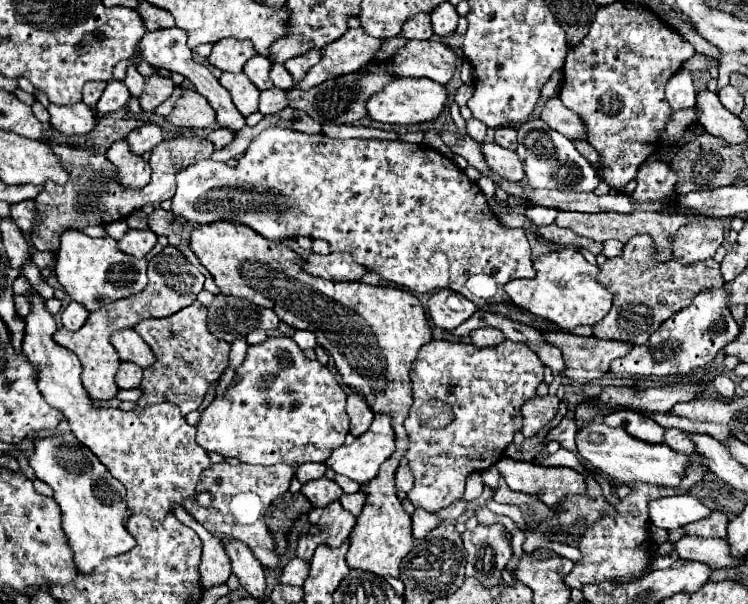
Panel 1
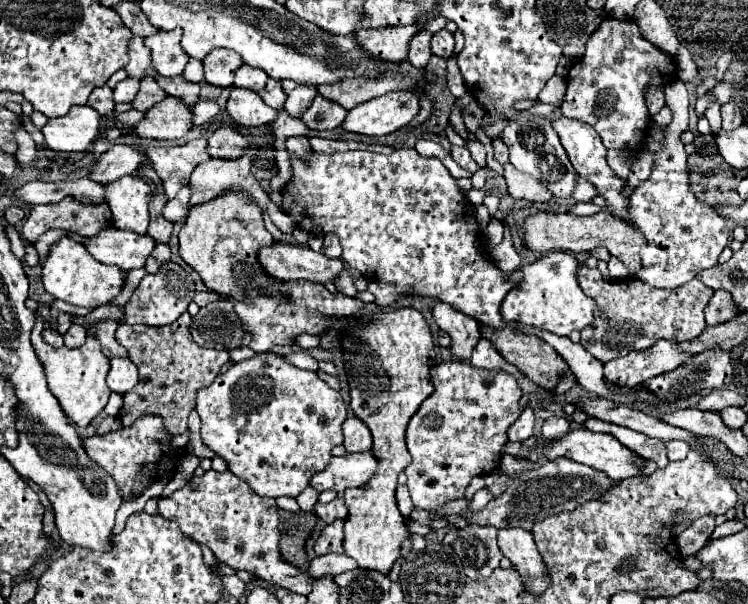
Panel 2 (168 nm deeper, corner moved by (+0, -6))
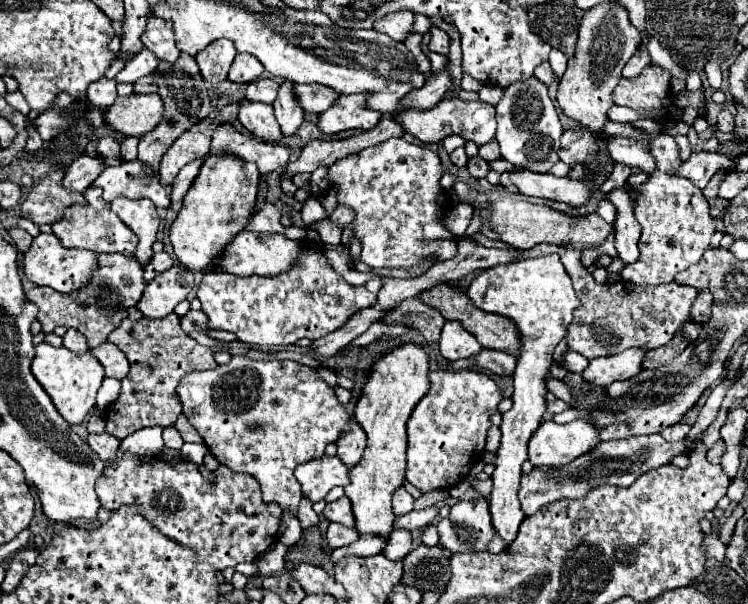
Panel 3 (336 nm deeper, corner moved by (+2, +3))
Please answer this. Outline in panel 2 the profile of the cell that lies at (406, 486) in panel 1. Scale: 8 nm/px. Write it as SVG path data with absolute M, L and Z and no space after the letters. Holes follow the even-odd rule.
M398 485L398 489L396 489L396 501L398 501L398 509L402 511L402 515L404 515L404 517L408 517L414 505L412 505L410 491L408 491L408 487L406 487L406 485Z

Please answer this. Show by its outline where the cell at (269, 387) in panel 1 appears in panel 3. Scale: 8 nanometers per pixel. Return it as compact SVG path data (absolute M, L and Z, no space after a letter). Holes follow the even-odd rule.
M232 356L226 366L186 374L178 384L176 394L182 404L182 414L202 436L212 456L234 472L252 474L262 486L262 500L278 504L284 512L294 516L298 514L298 504L302 500L294 468L320 458L324 448L336 442L348 430L348 422L352 420L346 408L338 402L334 390L318 376L318 372L294 360L256 362L246 356Z

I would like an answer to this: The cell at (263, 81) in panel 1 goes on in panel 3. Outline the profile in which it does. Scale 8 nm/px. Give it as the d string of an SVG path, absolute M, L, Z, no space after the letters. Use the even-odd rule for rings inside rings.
M236 54L232 68L228 72L228 78L230 78L230 82L236 82L236 84L248 84L248 82L258 80L262 74L264 74L262 64L254 56Z

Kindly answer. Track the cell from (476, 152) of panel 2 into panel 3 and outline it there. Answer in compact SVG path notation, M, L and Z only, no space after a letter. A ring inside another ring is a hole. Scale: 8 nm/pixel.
M474 156L470 162L468 162L468 172L470 172L470 176L472 178L476 178L476 180L480 180L480 178L486 178L486 174L490 172L490 166L488 166L488 162L484 162L482 158L478 158L478 156Z

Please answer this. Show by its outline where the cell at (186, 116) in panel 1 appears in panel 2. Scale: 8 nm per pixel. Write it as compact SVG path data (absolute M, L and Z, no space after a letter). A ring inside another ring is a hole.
M168 95L146 111L146 119L134 129L134 133L148 139L180 139L194 127L192 117L192 109L184 105L182 99L172 99Z

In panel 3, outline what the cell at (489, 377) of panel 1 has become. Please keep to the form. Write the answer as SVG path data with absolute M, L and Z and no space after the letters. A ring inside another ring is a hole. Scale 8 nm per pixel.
M438 370L430 372L430 392L420 400L408 420L408 462L406 462L406 480L416 486L420 492L430 492L438 488L452 488L460 480L464 480L476 464L476 456L484 450L486 432L490 428L490 416L498 410L498 402L502 400L498 384L474 370Z

